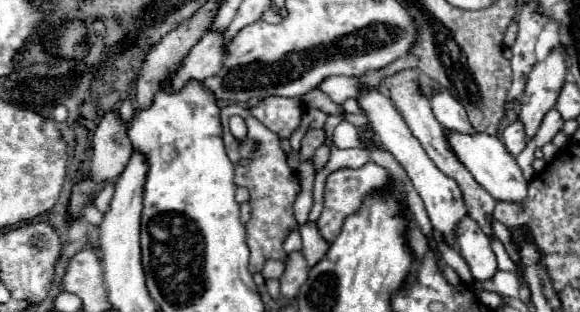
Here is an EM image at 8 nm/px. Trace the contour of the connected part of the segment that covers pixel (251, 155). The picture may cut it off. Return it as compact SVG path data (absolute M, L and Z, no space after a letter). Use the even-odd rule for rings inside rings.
M231 104L221 110L221 122L223 122L223 140L225 140L225 150L229 160L235 166L235 184L245 186L251 194L251 208L253 216L247 222L247 246L251 250L251 260L249 260L249 272L257 274L263 270L263 264L267 260L287 260L287 254L283 250L283 242L289 236L289 232L297 230L297 220L293 216L293 202L301 190L299 176L295 170L289 168L287 164L287 154L279 146L279 136L265 128L257 118L251 116L249 108ZM233 114L239 114L247 122L247 140L237 142L231 132L229 132L229 118ZM261 144L261 148L257 148ZM249 158L247 166L241 166L239 160Z

